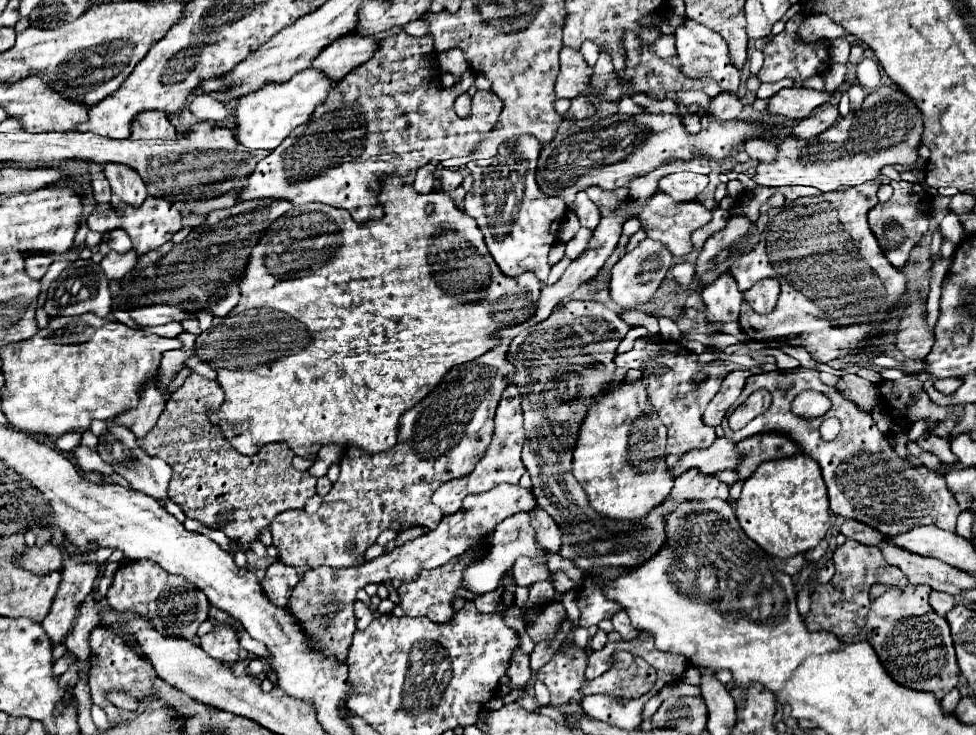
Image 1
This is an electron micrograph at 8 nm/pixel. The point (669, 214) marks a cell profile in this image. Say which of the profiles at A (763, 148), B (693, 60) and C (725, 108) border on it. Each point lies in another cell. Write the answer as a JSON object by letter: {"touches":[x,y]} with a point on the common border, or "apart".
{"A":"apart","B":"apart","C":"apart"}

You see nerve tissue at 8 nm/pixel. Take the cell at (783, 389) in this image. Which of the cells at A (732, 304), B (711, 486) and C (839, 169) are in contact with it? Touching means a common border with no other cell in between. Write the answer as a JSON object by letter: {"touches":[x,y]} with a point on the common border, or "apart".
{"A":"apart","B":"apart","C":"apart"}

